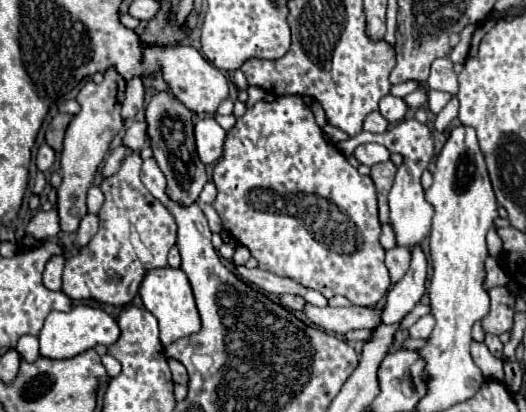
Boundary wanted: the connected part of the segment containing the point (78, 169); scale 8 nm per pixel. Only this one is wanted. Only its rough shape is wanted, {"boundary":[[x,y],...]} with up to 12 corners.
{"boundary":[[113,70],[77,94],[65,132],[57,212],[77,232],[87,190],[123,126]]}

